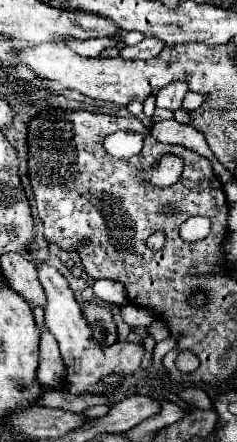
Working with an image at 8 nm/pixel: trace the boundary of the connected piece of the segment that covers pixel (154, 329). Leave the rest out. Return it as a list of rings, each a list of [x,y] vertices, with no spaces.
[[[156,320],[150,324],[148,334],[152,334],[156,338],[156,342],[160,342],[160,340],[164,340],[164,338],[170,336],[168,334],[168,326],[164,326],[164,322],[156,322]]]

